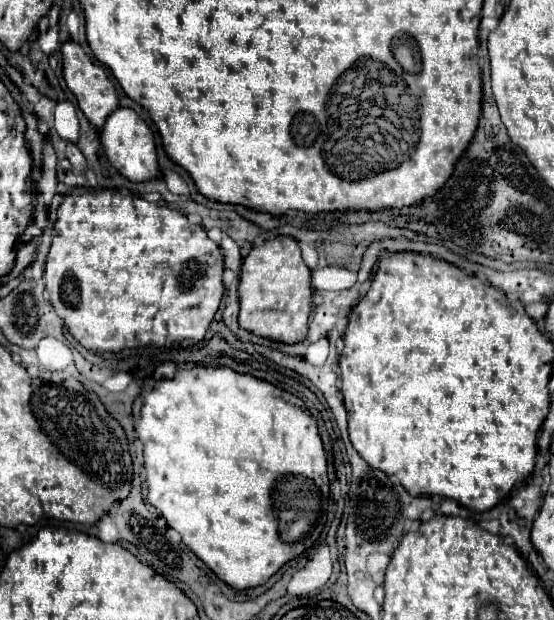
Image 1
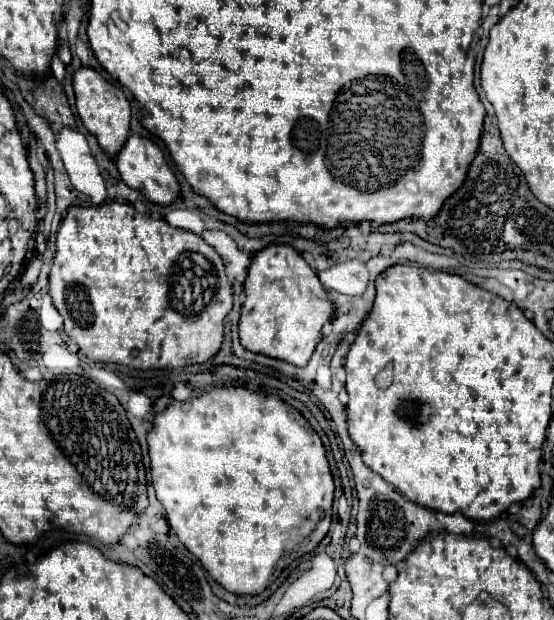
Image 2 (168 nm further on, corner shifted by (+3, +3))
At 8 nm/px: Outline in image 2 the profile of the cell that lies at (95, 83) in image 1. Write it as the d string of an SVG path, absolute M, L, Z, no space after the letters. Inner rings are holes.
M87 66L79 68L73 74L73 88L77 94L77 112L81 116L81 122L97 138L99 146L111 158L115 158L115 154L119 154L119 146L123 146L123 142L127 142L127 134L131 134L129 132L131 108L129 108L125 94L119 88L115 88L113 84L109 84L107 80L103 80L103 76L99 72L95 72L93 68L87 68Z

